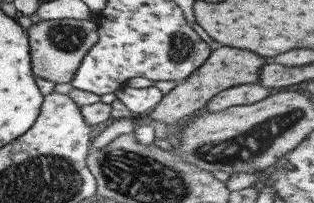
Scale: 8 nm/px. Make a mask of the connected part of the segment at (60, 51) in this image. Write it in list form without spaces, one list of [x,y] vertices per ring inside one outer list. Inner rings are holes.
[[[41,20],[28,26],[30,66],[34,76],[46,78],[53,84],[70,82],[86,51],[97,42],[96,25],[86,20]]]

